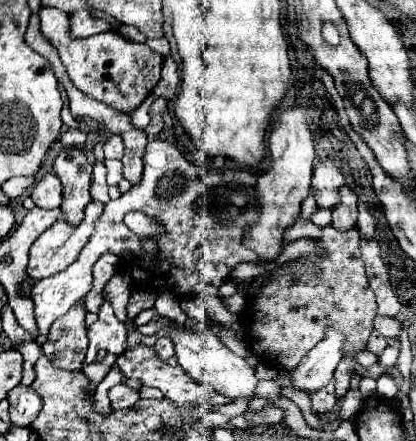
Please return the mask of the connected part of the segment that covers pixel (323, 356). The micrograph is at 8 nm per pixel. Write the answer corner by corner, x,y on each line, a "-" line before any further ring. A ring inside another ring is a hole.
328,329
328,337
320,341
296,369
288,371
292,379
292,389
314,393
326,387
326,383
332,381
334,369
342,359
342,345
344,335
336,329

